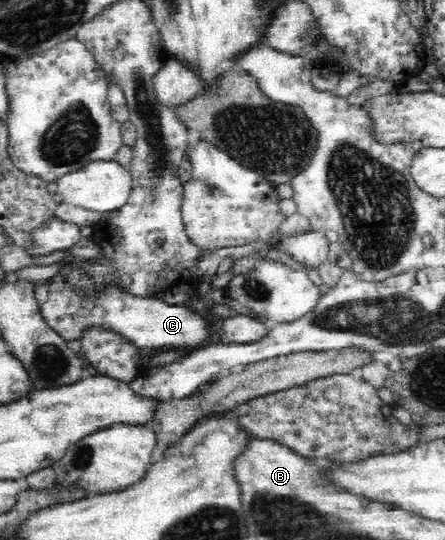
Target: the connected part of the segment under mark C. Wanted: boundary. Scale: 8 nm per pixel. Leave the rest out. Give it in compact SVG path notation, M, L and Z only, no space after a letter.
M57 274L48 285L37 285L37 299L41 311L51 329L62 335L67 341L79 339L83 327L87 323L104 325L136 343L139 347L161 349L161 347L179 347L189 351L199 349L203 345L213 343L214 323L207 315L193 311L189 305L165 303L159 298L135 298L125 293L109 293L101 295L96 302L81 300L73 288L63 285L63 278Z

